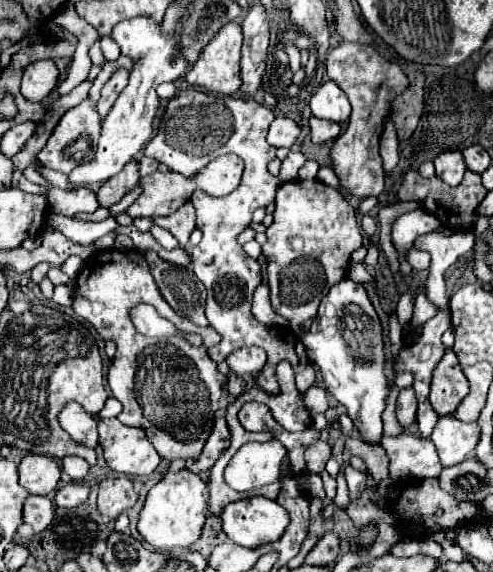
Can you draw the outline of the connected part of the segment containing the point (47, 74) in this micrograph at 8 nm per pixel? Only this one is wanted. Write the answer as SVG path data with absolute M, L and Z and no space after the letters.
M52 59L30 63L22 75L22 95L28 101L44 101L58 83L58 67Z

